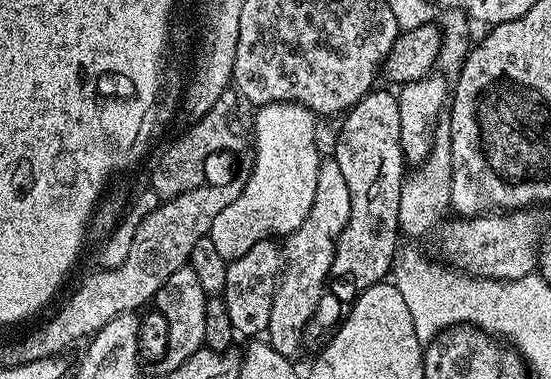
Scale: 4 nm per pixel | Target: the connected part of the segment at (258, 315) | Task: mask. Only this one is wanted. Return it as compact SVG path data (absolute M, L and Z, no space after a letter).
M273 239L256 242L246 254L229 261L226 266L226 285L222 296L226 302L228 318L232 318L232 326L239 337L258 338L268 326L268 318L272 318L272 298L278 289L278 281L284 267L284 252L274 245Z

